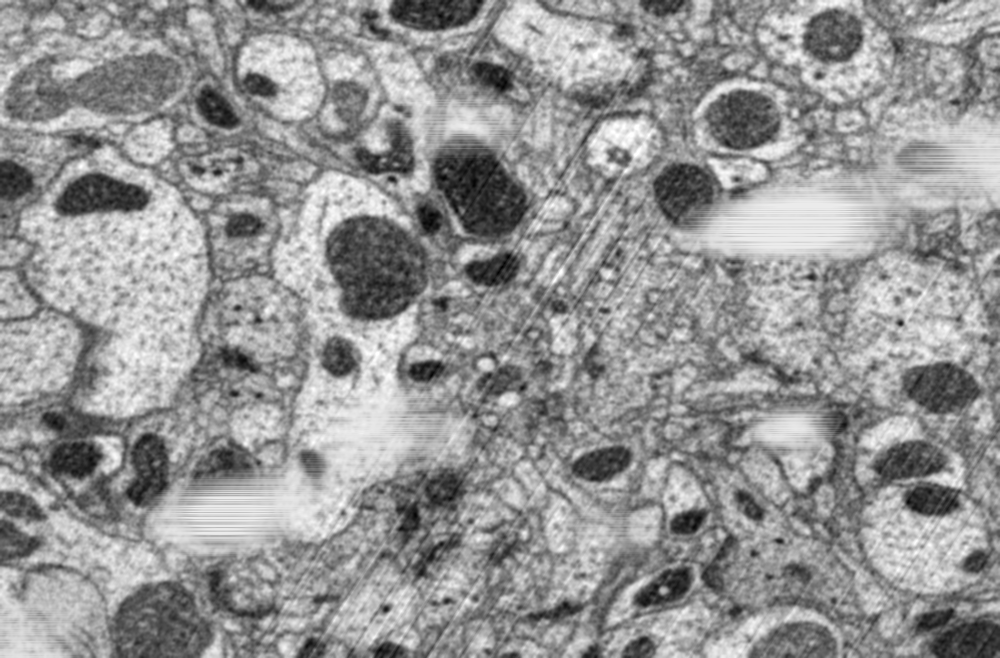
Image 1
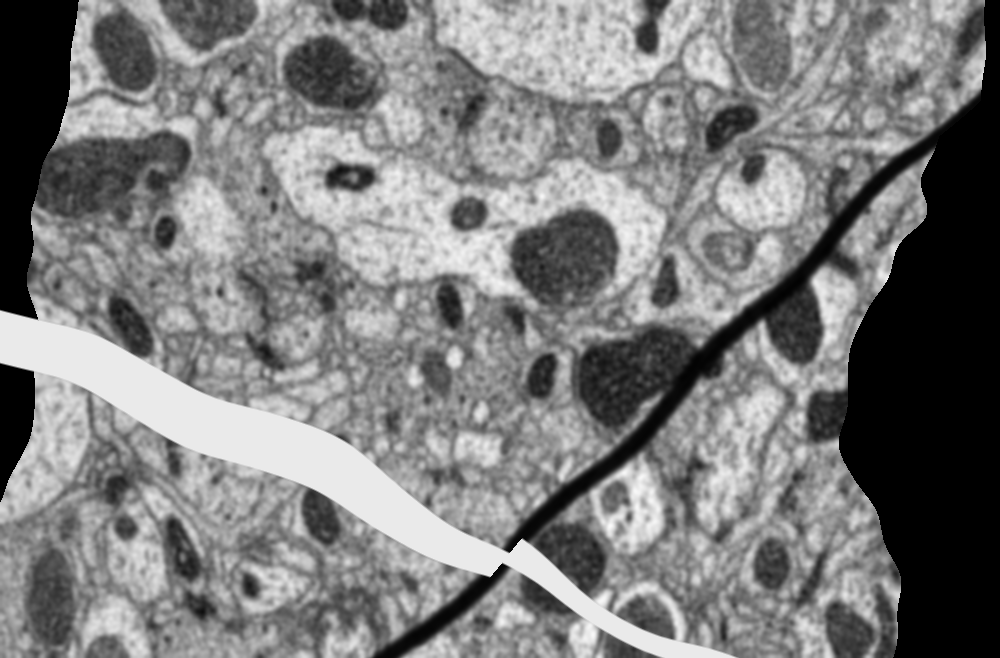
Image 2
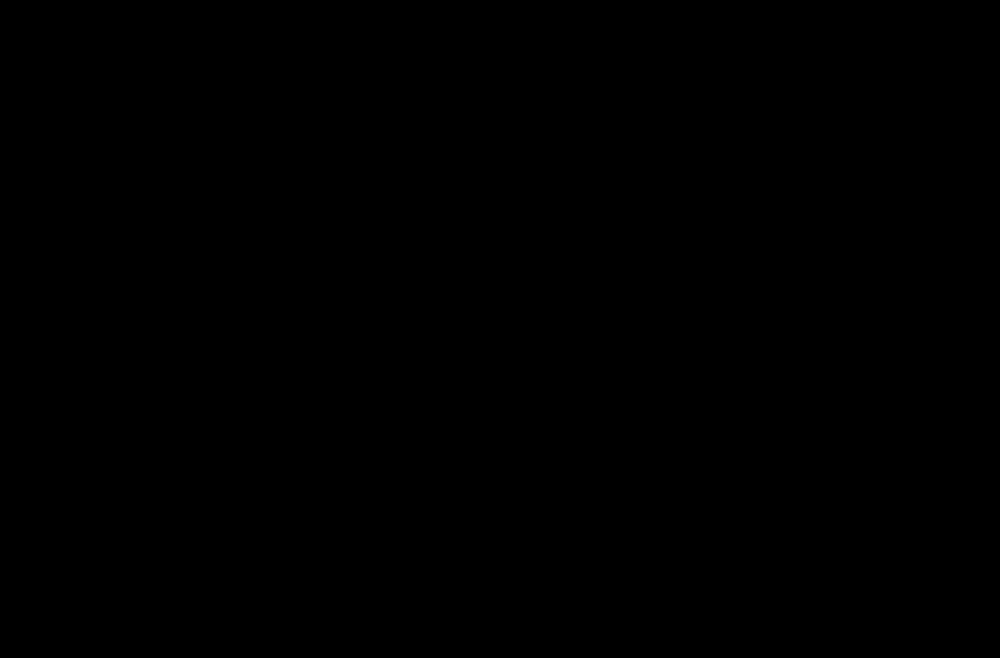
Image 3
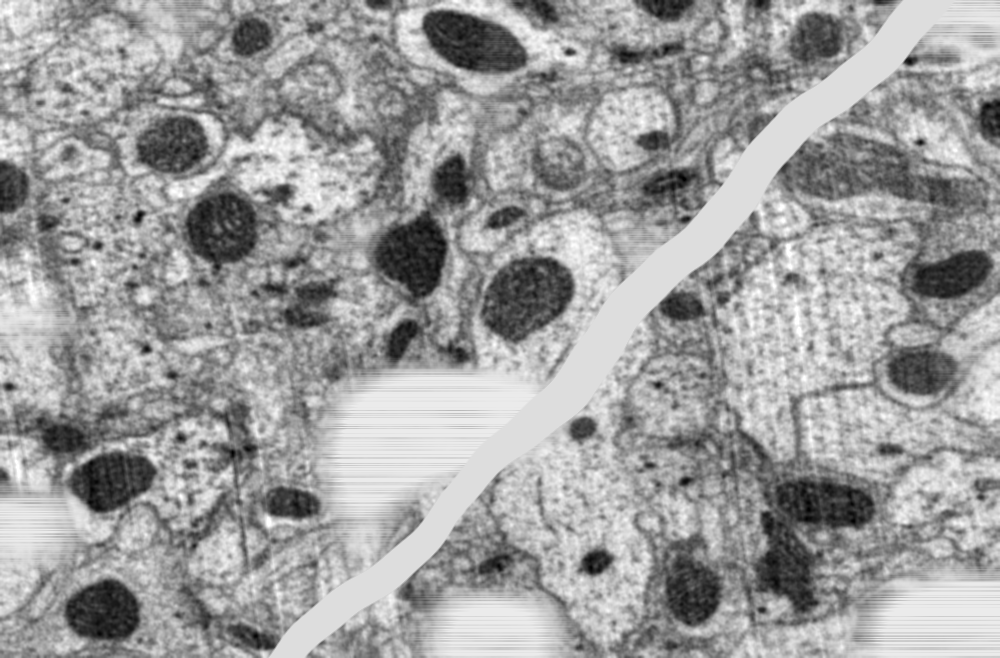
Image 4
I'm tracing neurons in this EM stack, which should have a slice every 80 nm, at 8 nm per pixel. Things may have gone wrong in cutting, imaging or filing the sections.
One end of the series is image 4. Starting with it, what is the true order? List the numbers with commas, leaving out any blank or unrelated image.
4, 2, 1

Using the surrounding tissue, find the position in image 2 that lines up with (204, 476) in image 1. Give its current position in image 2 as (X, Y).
(360, 66)

